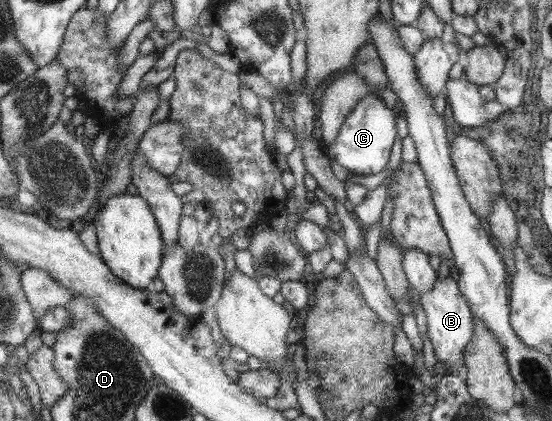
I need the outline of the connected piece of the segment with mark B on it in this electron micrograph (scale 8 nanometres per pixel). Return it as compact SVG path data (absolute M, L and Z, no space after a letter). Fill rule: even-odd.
M450 276L438 278L429 291L420 294L419 302L426 313L428 338L434 346L436 358L445 362L450 375L458 375L456 362L463 357L464 350L471 343L474 334L473 314L468 300L459 288L459 282Z

